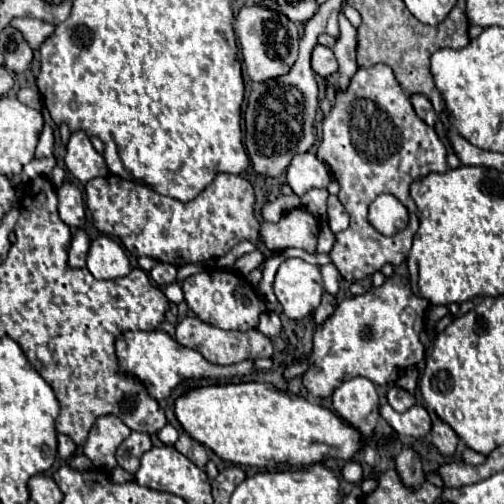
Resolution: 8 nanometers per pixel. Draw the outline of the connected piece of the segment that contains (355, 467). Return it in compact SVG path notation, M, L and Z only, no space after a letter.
M351 461L351 463L345 463L343 467L343 477L349 481L349 483L359 483L361 481L361 475L363 475L363 469L357 461Z

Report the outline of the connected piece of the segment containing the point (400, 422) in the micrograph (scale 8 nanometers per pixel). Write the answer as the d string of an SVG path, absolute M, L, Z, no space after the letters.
M391 405L381 407L381 417L399 433L413 439L423 439L431 431L431 419L425 407L415 405L405 413L397 413Z

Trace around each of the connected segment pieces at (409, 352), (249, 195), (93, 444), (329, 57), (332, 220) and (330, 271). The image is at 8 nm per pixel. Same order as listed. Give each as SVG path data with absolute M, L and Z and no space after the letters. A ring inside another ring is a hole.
M391 275L381 287L371 287L363 295L339 301L333 315L313 333L313 367L305 371L303 385L313 397L325 399L339 383L351 379L351 375L369 377L375 385L395 383L403 369L423 361L425 357L419 335L425 327L427 307L429 301L413 295L409 279L401 275ZM403 309L405 323L401 317Z
M113 173L107 177L97 177L85 185L87 195L87 207L93 215L93 225L123 243L123 247L135 255L135 257L153 257L163 263L171 263L175 267L187 265L187 263L201 263L211 257L223 257L235 243L241 243L243 239L249 239L253 243L259 241L259 221L255 217L255 193L247 179L241 175L229 175L221 173L217 175L195 199L183 203L173 197L165 197L155 193L153 189L145 185L137 185L133 181L125 181Z
M113 415L99 417L93 429L89 431L89 437L83 445L83 453L91 459L95 467L105 467L105 469L115 469L115 451L119 443L129 435L129 427L119 423Z
M315 45L313 53L311 53L311 67L317 75L321 77L329 77L337 71L337 59L333 55L333 51L329 47L323 45Z
M329 195L327 199L327 213L329 213L329 227L333 233L345 231L349 227L349 215L335 195Z
M329 263L329 265L321 265L319 269L321 269L325 292L337 295L337 291L339 291L339 271L337 271L337 267L333 263Z

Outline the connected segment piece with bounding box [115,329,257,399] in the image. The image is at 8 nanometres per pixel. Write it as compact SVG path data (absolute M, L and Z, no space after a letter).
M159 329L157 331L135 331L135 333L121 335L121 337L117 337L115 349L117 349L117 359L119 359L119 369L123 373L129 373L129 375L141 379L153 399L167 399L171 395L171 391L187 379L221 379L221 377L229 379L229 377L245 377L245 375L257 373L253 359L247 359L247 361L241 361L241 363L235 363L229 367L213 365L213 363L205 361L201 353L179 345L175 339L171 339L165 331L159 331Z

